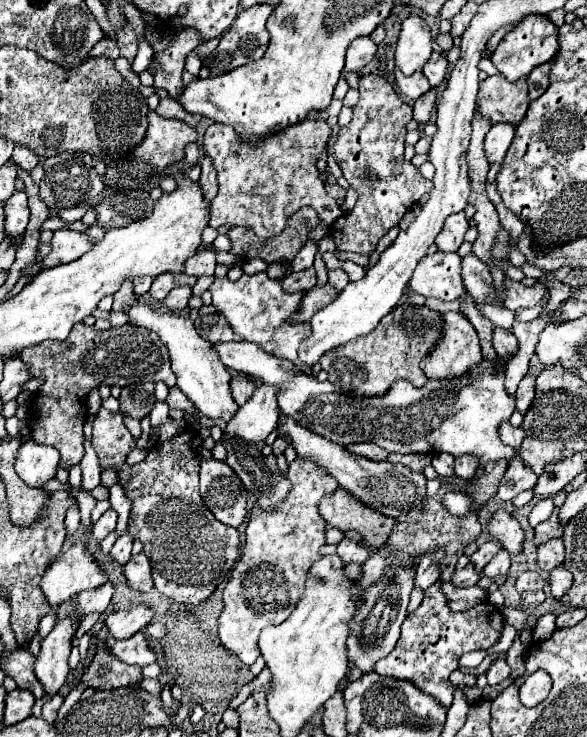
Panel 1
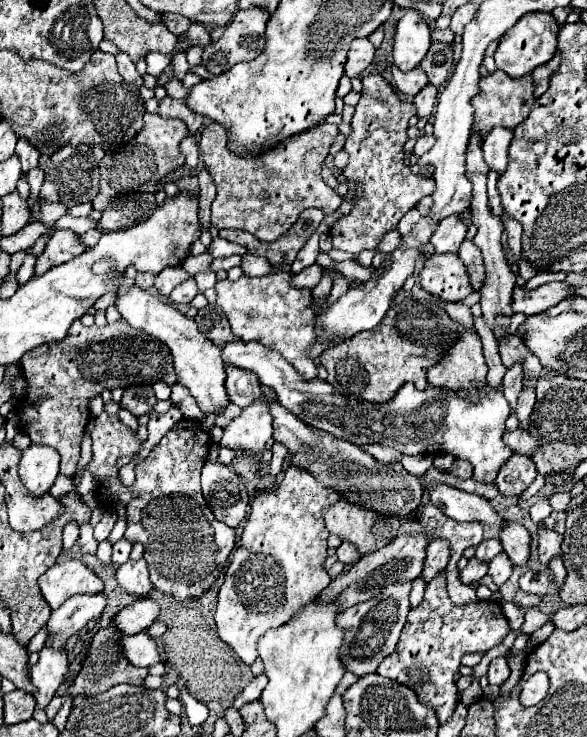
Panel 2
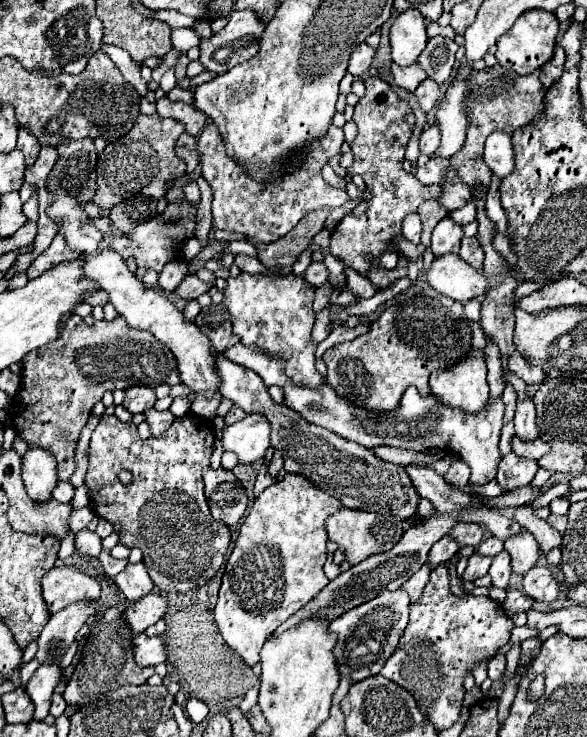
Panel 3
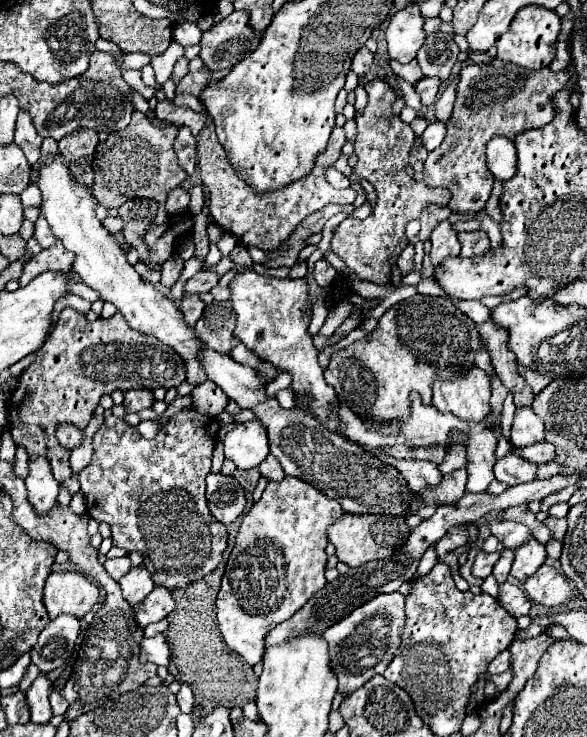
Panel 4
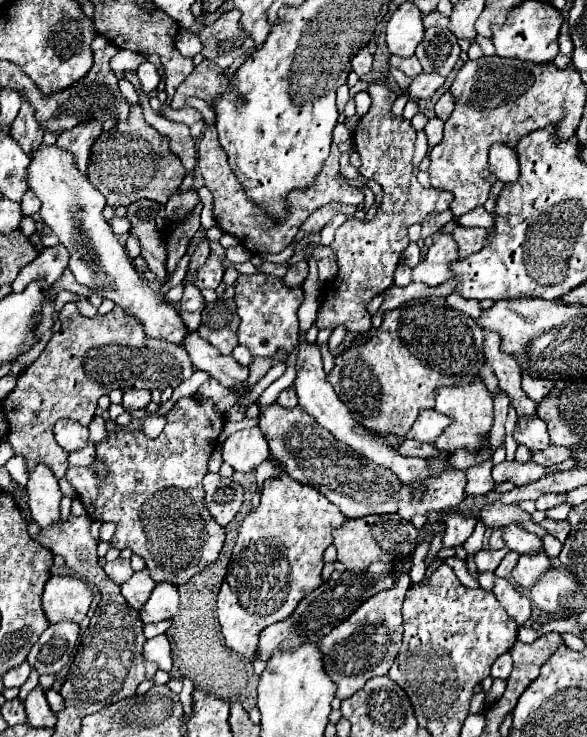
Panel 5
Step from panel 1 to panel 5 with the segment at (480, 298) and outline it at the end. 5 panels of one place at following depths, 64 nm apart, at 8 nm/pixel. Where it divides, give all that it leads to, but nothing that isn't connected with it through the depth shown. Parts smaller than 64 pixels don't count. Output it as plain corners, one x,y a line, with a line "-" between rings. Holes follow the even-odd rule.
456,226
456,230
452,232
452,236
458,242
460,258
466,258
470,254
476,254
488,242
488,232
484,228
464,228
464,226

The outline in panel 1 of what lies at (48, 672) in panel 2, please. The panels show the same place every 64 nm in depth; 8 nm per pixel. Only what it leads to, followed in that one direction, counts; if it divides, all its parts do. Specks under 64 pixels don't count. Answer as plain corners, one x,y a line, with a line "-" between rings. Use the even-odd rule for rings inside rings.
66,616
42,638
42,650
36,660
36,676
44,682
46,698
54,696
68,676
68,656
80,616

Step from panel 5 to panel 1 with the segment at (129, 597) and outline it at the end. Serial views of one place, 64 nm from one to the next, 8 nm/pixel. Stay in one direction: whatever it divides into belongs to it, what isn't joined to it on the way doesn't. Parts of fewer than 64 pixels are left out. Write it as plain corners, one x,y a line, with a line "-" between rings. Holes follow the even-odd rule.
144,552
134,554
130,558
130,562
124,566
124,574
128,578
130,588
140,590
140,592
148,592
152,588
152,576
150,576
150,560
146,558

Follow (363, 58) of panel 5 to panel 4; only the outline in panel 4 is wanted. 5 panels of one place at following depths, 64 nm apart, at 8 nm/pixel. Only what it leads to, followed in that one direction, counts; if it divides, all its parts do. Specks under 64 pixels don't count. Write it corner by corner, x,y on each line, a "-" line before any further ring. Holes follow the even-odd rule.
360,48
356,54
354,54
354,58
352,58
352,72
356,74
356,76
362,76
362,74
366,74
368,72
368,68
372,66
372,52
368,50
368,48

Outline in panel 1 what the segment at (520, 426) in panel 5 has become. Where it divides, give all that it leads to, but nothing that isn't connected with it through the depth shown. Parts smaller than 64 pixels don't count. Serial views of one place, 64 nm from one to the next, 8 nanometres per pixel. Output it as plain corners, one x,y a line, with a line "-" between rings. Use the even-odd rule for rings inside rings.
528,372
528,374
520,380
518,390
516,390
516,394
514,394
514,398
516,398
516,410
518,410
518,412
526,414
528,406
530,406
532,400
534,400
534,386
536,386
536,378
532,376
532,372

